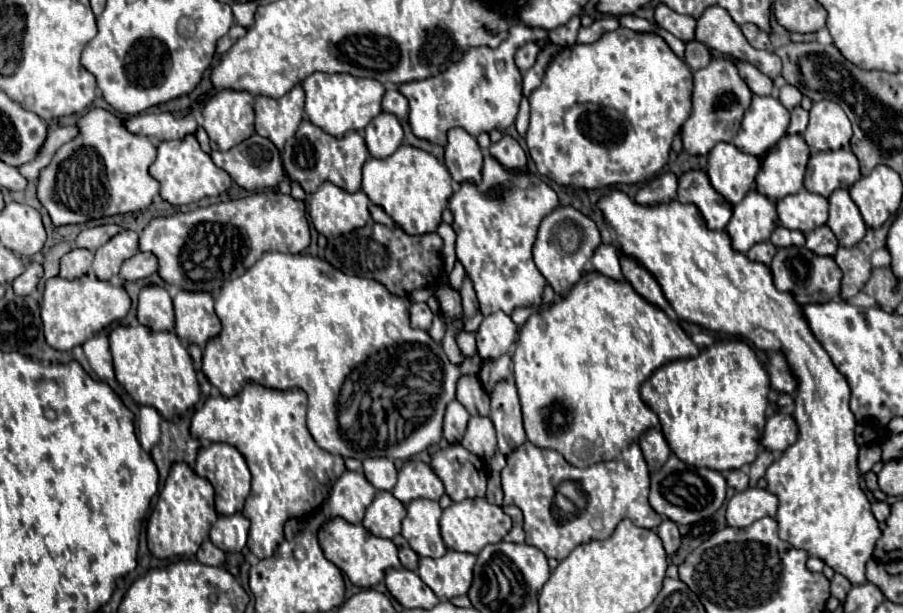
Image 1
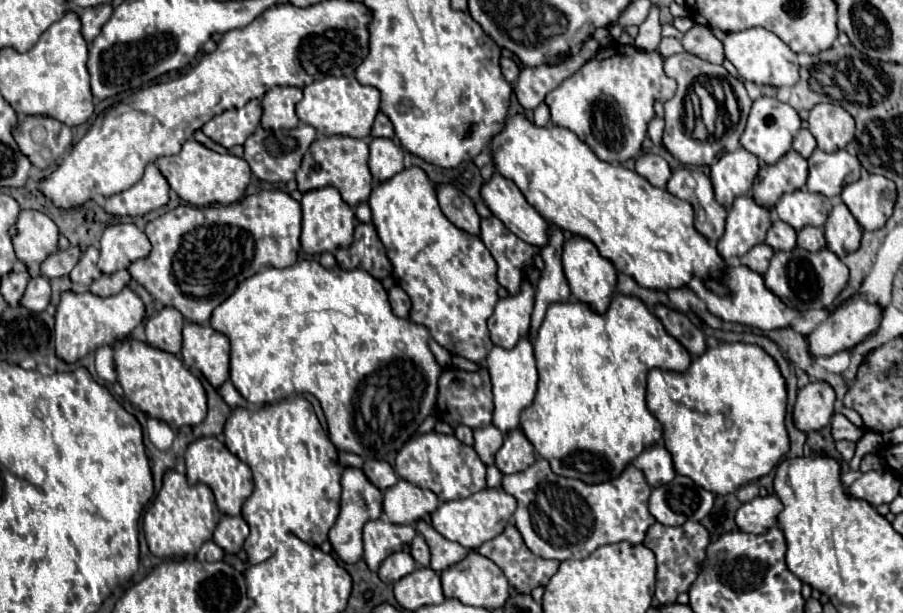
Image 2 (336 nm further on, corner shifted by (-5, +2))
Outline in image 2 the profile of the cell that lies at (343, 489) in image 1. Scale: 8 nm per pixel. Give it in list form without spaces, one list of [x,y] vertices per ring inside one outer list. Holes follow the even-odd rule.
[[[345,467],[341,475],[341,503],[339,503],[339,517],[335,525],[329,531],[329,541],[333,545],[333,551],[339,555],[343,563],[357,563],[363,557],[363,541],[361,541],[361,529],[367,521],[375,521],[383,515],[383,493],[363,475],[361,469]]]

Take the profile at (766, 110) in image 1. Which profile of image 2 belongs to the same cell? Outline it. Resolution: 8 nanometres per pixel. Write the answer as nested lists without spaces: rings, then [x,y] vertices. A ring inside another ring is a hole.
[[[759,97],[757,101],[753,101],[753,107],[751,107],[751,113],[747,119],[747,127],[741,135],[741,145],[743,145],[743,149],[751,151],[757,159],[771,165],[771,163],[779,161],[791,149],[793,137],[797,135],[799,129],[801,129],[801,119],[791,105],[771,99],[771,97]]]

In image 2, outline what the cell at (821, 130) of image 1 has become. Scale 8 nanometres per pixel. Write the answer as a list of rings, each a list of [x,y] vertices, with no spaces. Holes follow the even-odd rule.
[[[819,103],[809,111],[809,131],[817,139],[819,149],[835,153],[845,149],[855,135],[853,117],[839,105]]]

